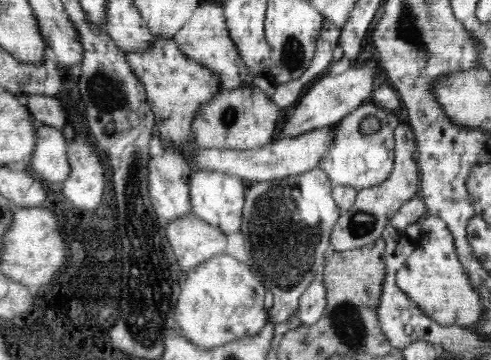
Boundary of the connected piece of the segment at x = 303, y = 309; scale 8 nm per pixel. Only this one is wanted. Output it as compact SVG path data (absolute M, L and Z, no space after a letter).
M320 273L320 276L314 279L306 287L306 291L300 295L298 309L296 309L295 313L304 325L309 326L316 323L322 317L326 306L326 288Z

